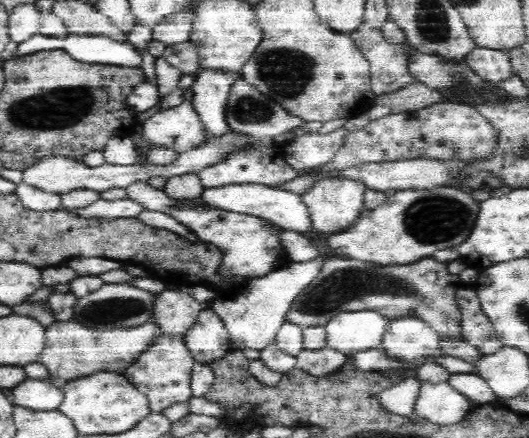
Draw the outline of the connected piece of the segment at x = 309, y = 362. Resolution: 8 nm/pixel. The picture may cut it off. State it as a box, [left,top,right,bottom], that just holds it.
[297,345,346,376]

